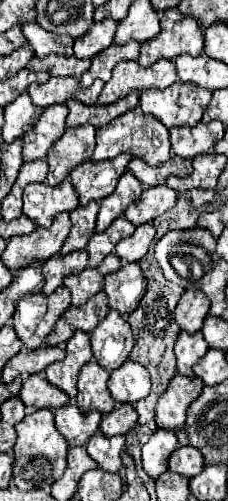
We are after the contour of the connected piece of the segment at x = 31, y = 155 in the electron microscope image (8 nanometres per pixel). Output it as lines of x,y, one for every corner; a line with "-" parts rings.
54,104
50,108
44,108
38,124
34,128
30,128
22,140
24,140
24,162
32,162
38,158
46,158
48,148
64,134
66,126
64,126
64,118
66,118
68,110
66,104

